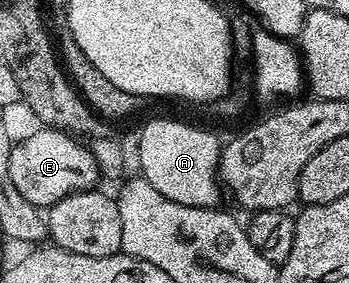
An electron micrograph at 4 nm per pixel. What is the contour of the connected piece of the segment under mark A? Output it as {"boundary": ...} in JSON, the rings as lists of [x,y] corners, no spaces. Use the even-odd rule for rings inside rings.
{"boundary":[[[156,118],[140,130],[139,173],[166,200],[198,208],[219,207],[222,186],[218,181],[220,169],[221,139],[216,139],[208,130],[191,126],[188,122],[175,122],[172,118]]]}

